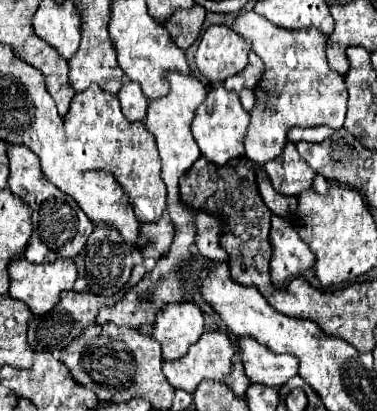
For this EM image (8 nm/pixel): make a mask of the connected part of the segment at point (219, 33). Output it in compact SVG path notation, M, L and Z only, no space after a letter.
M210 25L194 53L200 73L212 81L222 83L230 75L238 75L248 65L250 43L226 25Z

